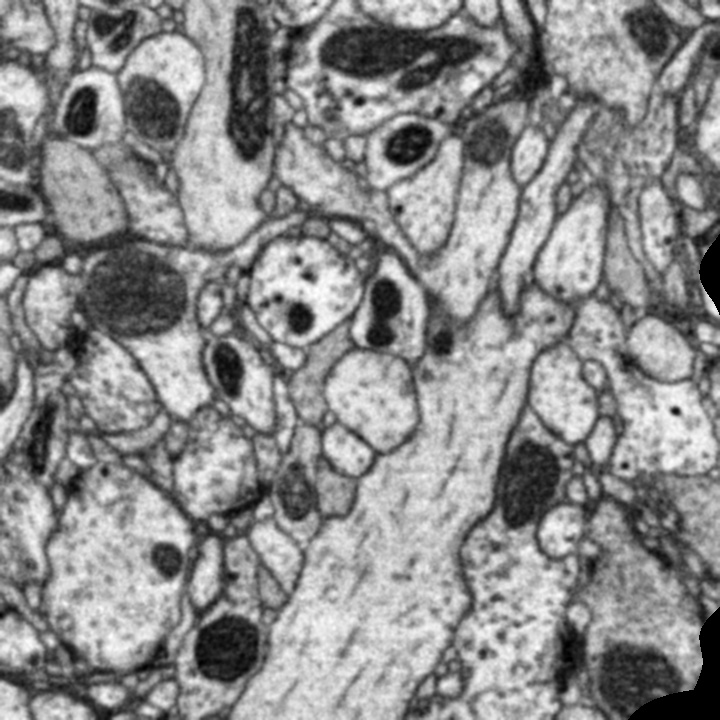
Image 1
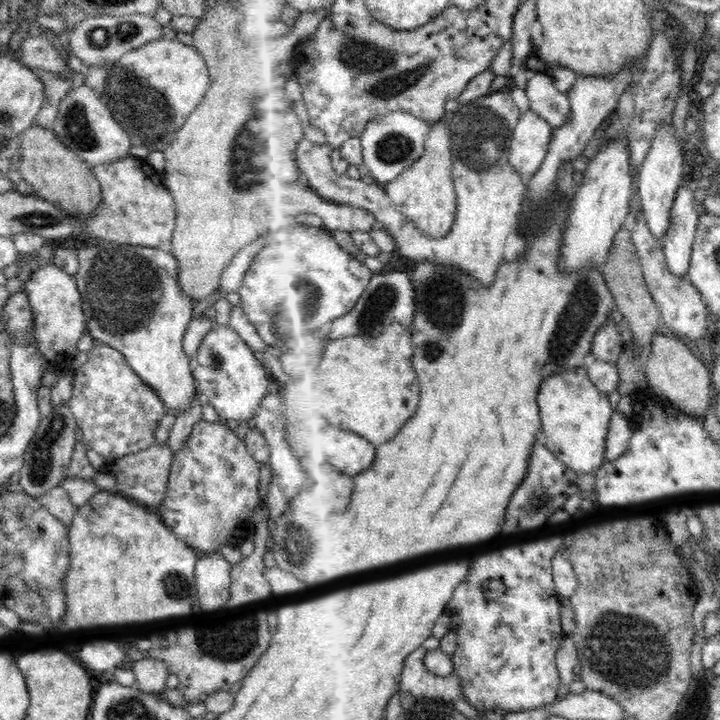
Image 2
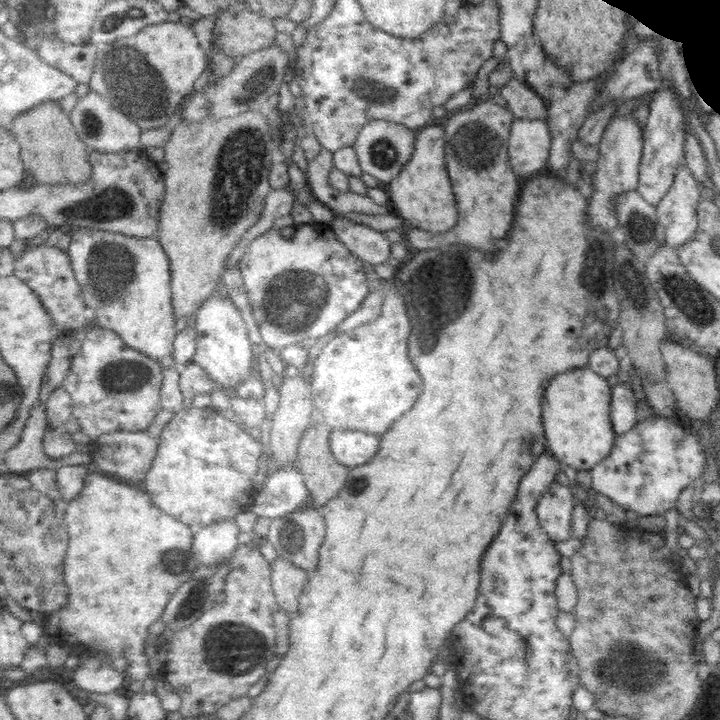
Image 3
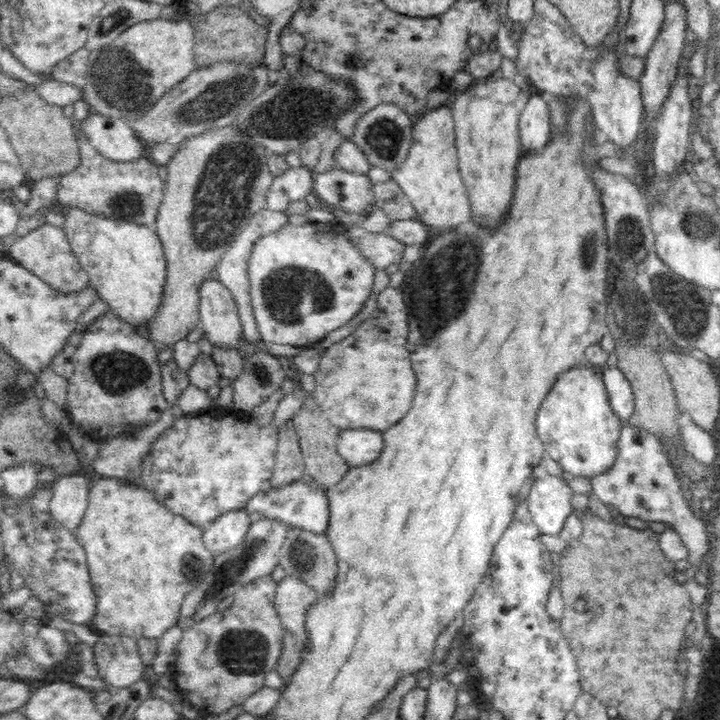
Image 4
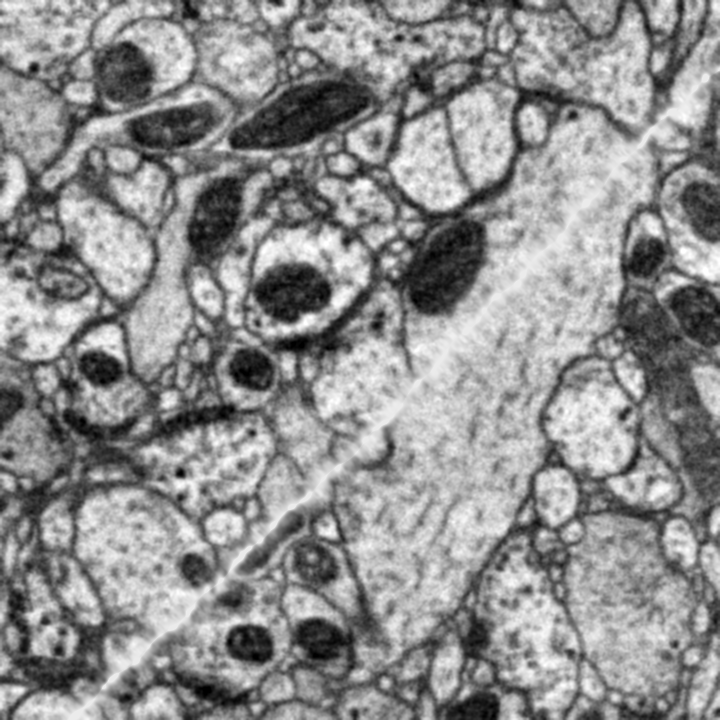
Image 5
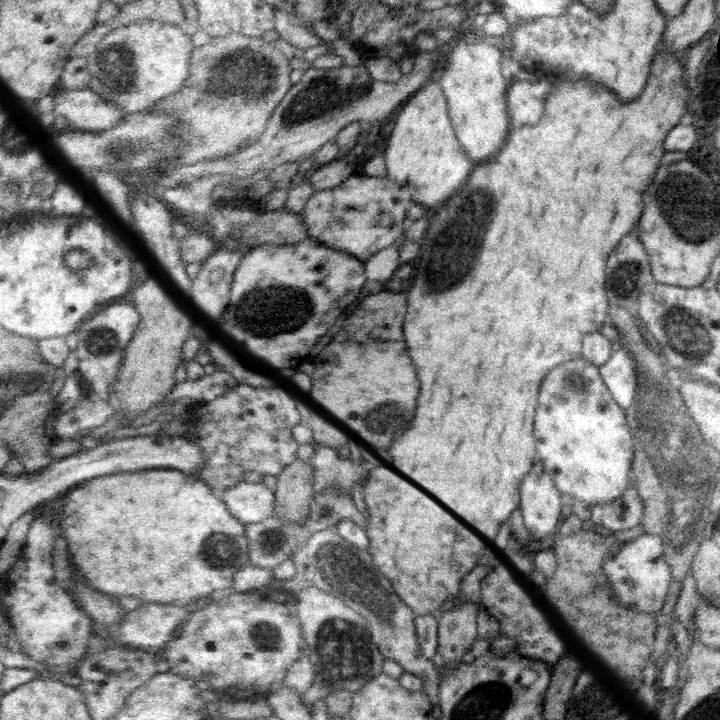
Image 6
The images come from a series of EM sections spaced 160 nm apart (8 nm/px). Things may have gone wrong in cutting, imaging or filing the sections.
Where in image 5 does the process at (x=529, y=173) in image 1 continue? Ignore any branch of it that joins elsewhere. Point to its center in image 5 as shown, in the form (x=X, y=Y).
(x=533, y=123)

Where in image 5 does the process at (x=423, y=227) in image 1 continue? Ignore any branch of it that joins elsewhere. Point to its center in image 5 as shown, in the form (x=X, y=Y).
(x=424, y=168)

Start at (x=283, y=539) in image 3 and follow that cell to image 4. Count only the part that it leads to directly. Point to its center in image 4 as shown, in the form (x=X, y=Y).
(x=309, y=557)

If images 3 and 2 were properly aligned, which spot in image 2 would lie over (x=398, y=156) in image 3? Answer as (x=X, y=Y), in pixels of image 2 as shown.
(x=403, y=148)

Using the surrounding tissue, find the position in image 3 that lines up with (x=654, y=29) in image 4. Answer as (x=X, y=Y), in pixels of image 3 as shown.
(x=661, y=47)

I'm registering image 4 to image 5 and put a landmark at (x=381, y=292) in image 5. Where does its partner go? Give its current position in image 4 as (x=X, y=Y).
(x=388, y=296)

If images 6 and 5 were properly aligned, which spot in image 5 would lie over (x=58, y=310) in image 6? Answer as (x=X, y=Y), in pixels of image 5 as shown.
(x=47, y=329)

